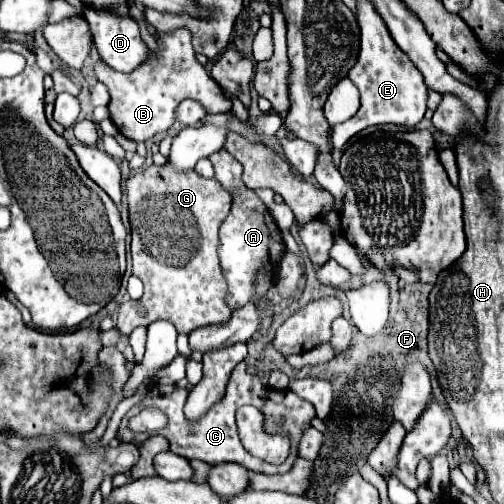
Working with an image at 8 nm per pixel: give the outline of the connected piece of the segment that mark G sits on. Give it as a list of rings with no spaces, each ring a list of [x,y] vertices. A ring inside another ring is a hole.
[[[149,166],[141,174],[133,174],[127,180],[127,200],[129,200],[129,220],[133,230],[131,256],[133,274],[145,284],[145,294],[139,302],[127,302],[119,306],[116,327],[129,334],[131,328],[149,326],[155,320],[169,320],[179,334],[189,334],[195,328],[211,326],[215,322],[229,322],[231,308],[227,306],[227,282],[219,266],[217,246],[219,246],[219,226],[231,210],[231,196],[219,182],[201,178],[195,170],[187,174],[177,174],[171,166]],[[137,304],[147,308],[145,316],[137,314]]]

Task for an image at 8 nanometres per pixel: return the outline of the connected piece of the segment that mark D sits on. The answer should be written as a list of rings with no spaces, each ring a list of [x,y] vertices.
[[[85,8],[85,20],[89,22],[91,26],[91,32],[93,32],[93,40],[95,40],[95,46],[101,54],[101,58],[115,70],[119,72],[129,72],[129,70],[135,70],[137,66],[141,66],[147,58],[149,58],[149,48],[145,44],[145,40],[141,38],[141,30],[139,30],[139,24],[125,16],[115,16],[111,12],[103,12],[103,10],[93,10],[93,8]]]

